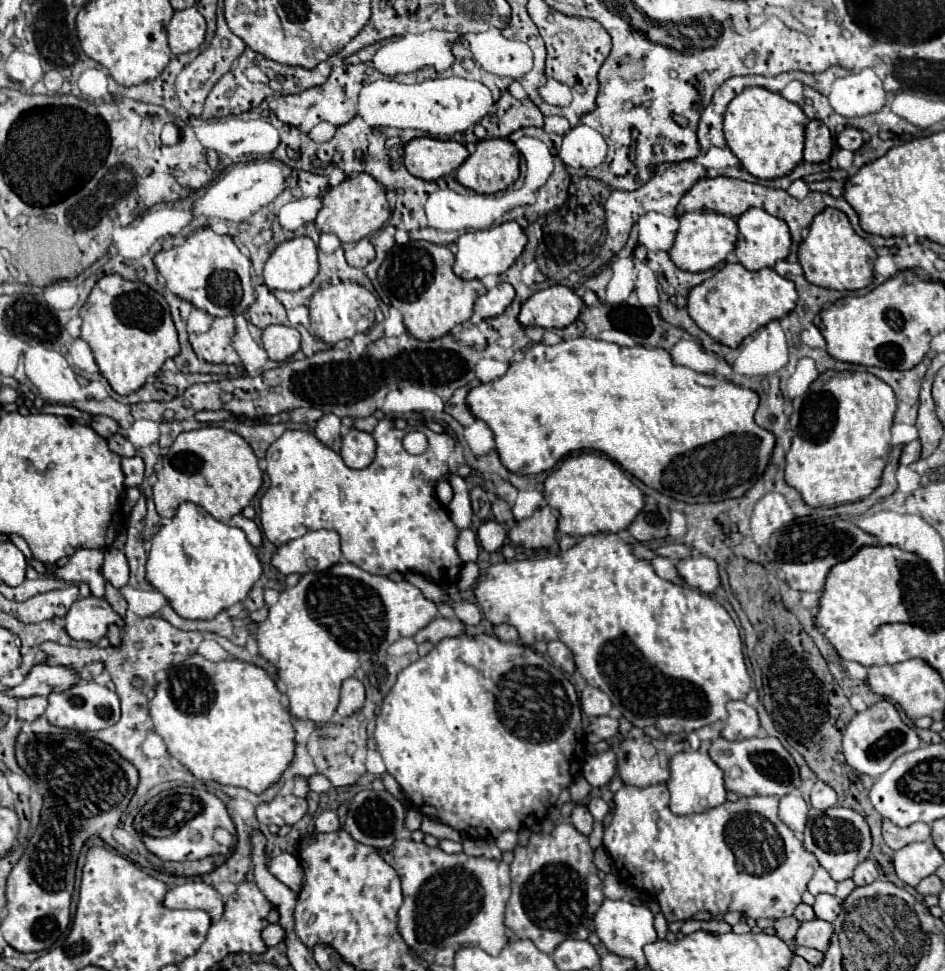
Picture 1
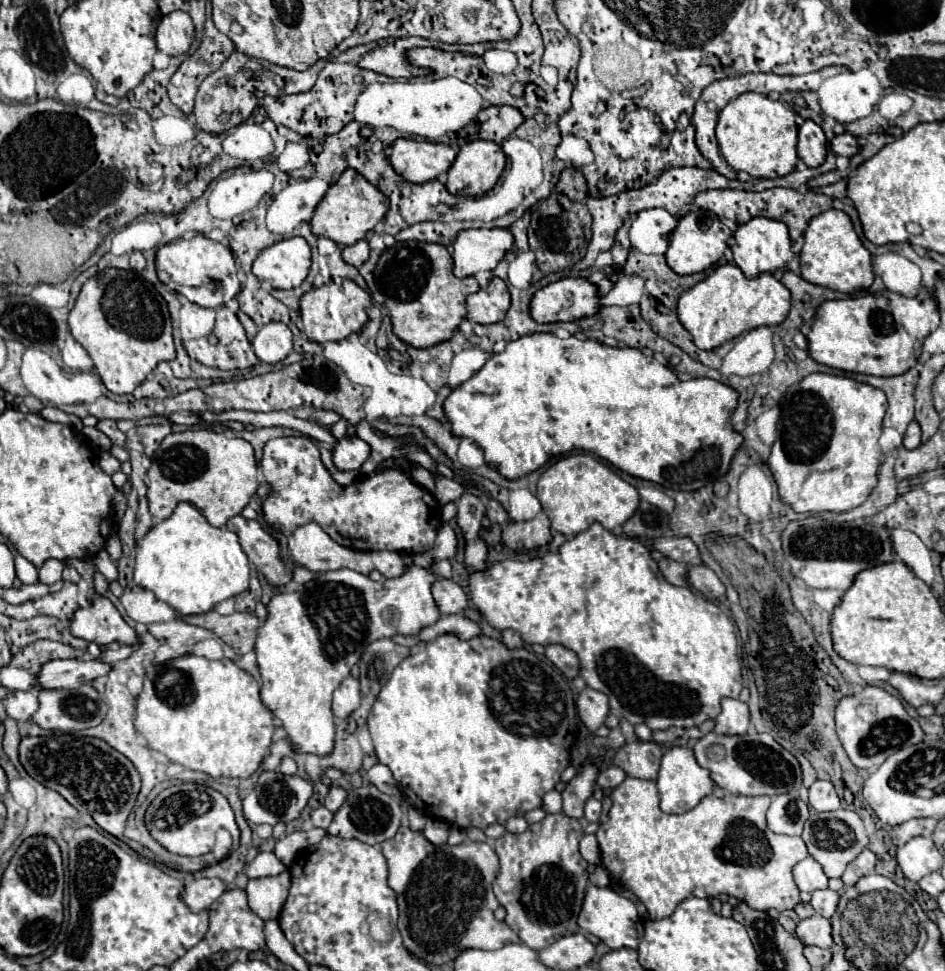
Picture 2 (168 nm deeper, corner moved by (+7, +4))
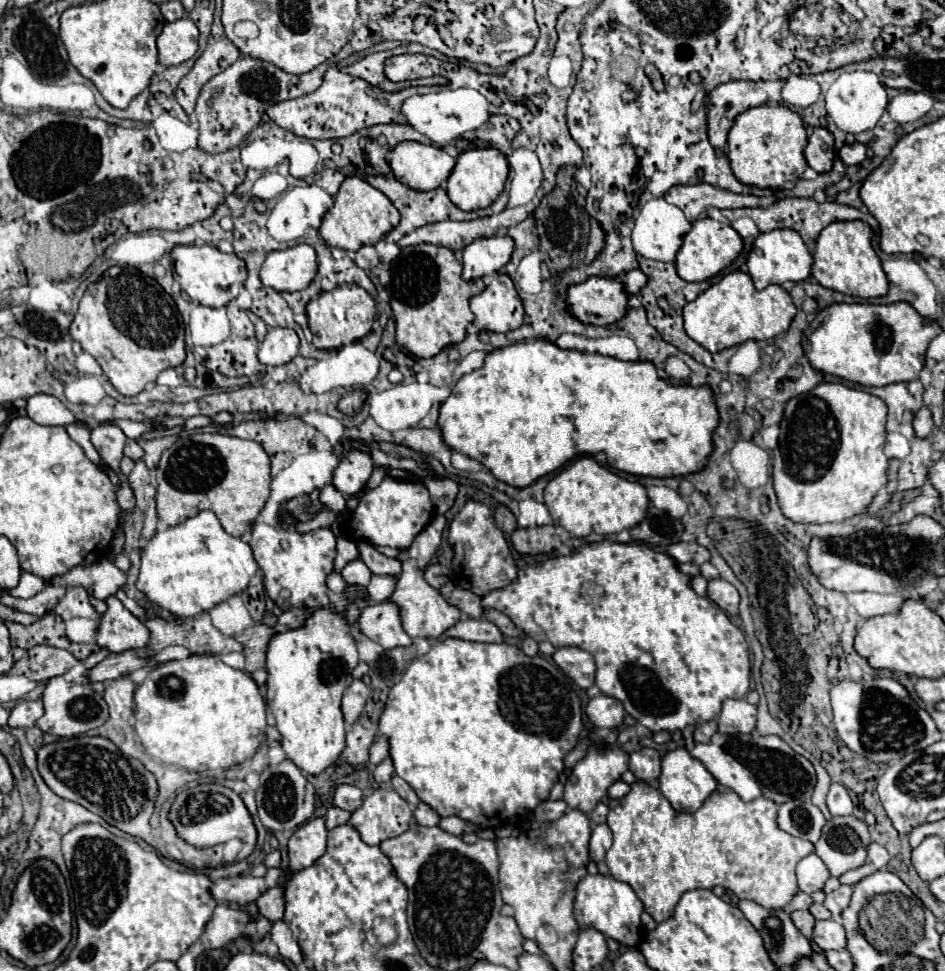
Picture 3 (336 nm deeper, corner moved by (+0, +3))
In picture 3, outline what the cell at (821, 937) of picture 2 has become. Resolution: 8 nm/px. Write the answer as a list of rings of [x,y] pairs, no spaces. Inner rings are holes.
[[[817,920],[813,928],[813,942],[821,950],[843,950],[845,948],[845,930],[835,920]]]

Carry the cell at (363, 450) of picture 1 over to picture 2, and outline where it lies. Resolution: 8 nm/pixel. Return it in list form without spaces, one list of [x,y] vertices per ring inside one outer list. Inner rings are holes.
[[[354,435],[340,439],[332,451],[334,465],[340,471],[358,471],[362,463],[370,457],[370,445]]]

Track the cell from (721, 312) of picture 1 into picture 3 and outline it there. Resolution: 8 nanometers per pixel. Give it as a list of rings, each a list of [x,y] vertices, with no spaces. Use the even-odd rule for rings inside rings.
[[[729,272],[717,284],[709,286],[703,294],[699,294],[693,302],[683,308],[685,318],[685,332],[699,342],[709,352],[719,352],[741,344],[745,340],[769,340],[783,334],[793,316],[795,304],[791,296],[779,286],[771,284],[763,290],[753,286],[753,280],[745,272]]]

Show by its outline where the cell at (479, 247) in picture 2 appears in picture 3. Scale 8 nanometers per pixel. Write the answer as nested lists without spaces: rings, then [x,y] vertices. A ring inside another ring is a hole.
[[[509,236],[477,238],[463,248],[463,280],[483,278],[499,272],[513,254],[515,242]]]

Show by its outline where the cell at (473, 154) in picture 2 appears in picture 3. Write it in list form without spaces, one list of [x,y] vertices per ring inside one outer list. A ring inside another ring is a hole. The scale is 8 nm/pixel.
[[[473,148],[457,156],[457,164],[447,182],[447,194],[451,202],[461,210],[479,210],[487,208],[505,188],[509,176],[509,164],[503,152],[497,148]]]

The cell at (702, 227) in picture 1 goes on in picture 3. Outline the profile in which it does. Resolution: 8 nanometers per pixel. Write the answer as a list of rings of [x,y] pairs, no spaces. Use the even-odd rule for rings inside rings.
[[[699,218],[693,222],[691,230],[687,232],[687,236],[683,238],[683,244],[677,252],[677,274],[687,280],[687,282],[701,282],[707,280],[715,274],[719,274],[723,268],[727,268],[737,254],[743,250],[743,240],[741,236],[731,228],[731,224],[723,224],[719,220],[713,218]]]

